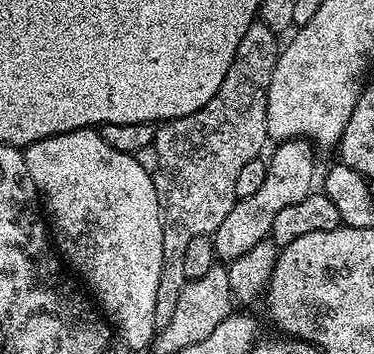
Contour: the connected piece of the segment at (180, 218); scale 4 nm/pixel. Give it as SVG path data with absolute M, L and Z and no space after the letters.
M255 22L243 34L243 42L239 42L239 50L235 50L235 58L231 62L231 70L227 70L227 78L223 78L223 86L215 90L215 98L207 102L195 114L187 114L183 118L166 120L157 128L153 139L155 154L159 154L159 166L152 173L155 190L161 207L163 230L163 274L159 278L159 291L155 293L155 322L158 329L171 322L171 314L175 312L175 302L186 286L183 274L183 250L191 243L191 238L200 236L212 237L214 230L231 214L231 206L238 200L235 194L235 181L243 171L247 162L258 159L262 155L261 147L267 144L267 94L271 86L271 74L275 70L279 51L278 33L272 32L266 24Z

